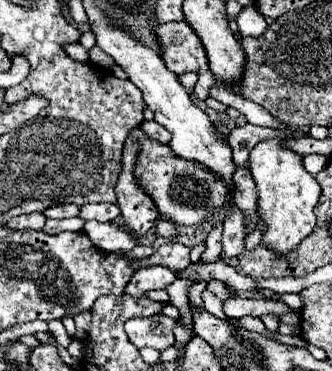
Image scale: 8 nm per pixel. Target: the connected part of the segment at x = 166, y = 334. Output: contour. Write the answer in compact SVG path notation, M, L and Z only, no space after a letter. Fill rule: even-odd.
M156 314L150 318L128 320L124 324L124 330L136 348L150 346L156 350L166 350L176 340L174 326L176 326L176 320L172 320L164 314Z

